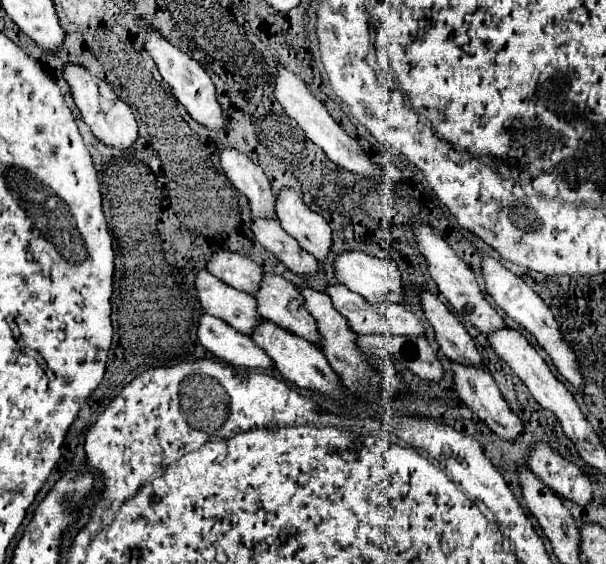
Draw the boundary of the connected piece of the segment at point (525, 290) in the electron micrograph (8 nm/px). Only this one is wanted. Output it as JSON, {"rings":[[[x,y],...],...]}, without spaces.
{"rings":[[[477,251],[477,253],[481,257],[481,273],[483,273],[483,281],[485,281],[487,293],[493,297],[497,307],[501,307],[511,319],[515,319],[521,327],[525,327],[537,339],[537,343],[549,353],[549,357],[553,359],[553,363],[559,369],[559,373],[579,389],[583,385],[579,363],[577,363],[575,353],[571,351],[571,347],[561,339],[561,333],[559,333],[557,321],[553,319],[551,309],[543,303],[543,299],[519,275],[515,275],[513,271],[503,267],[501,261],[497,261],[491,255],[485,255],[481,251]]]}

